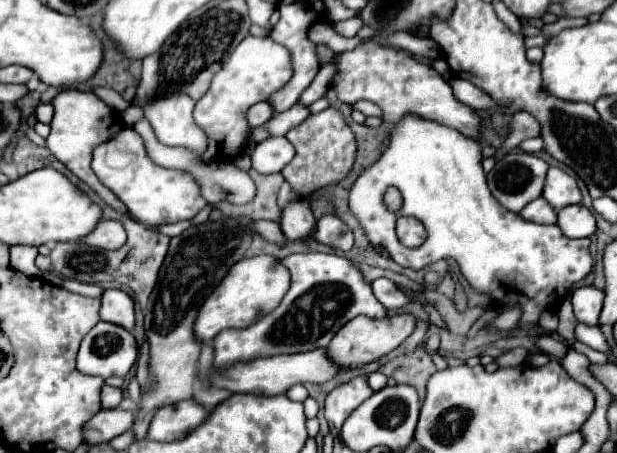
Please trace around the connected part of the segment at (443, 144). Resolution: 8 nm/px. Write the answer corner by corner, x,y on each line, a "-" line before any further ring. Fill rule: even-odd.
406,116
396,124
396,128
392,132
392,142
390,142
388,150
382,154
382,158
374,166
364,170
364,174
352,186
350,210
364,226
368,240
374,246
384,244
390,252
390,258
396,264
400,264
404,268
420,270
440,258
452,258
458,264
466,282
472,284
470,288
478,294
488,296
490,302
494,304
494,308
498,308
500,312
508,310
508,308
520,308
522,316
518,320
518,326
538,324
542,312
546,312
546,310
556,312
558,306
562,304
562,300
570,294
572,286
590,274
592,264
594,264
594,260
590,256
590,240
588,238
572,240
572,238
564,236
558,226
544,226
544,224
528,222
520,214
504,210
504,206
500,206
500,202
496,202
496,198
492,198
492,194
486,186
486,174
482,170
480,150
482,150
482,146
476,140
456,132
454,128
440,126
430,120
-
388,186
398,188
402,194
402,206
396,212
392,212
384,206
384,192
388,190
-
400,216
414,216
424,224
428,238
420,248
406,248
398,242
394,228
396,228
396,220
-
512,292
524,296
526,300
512,302
510,300

